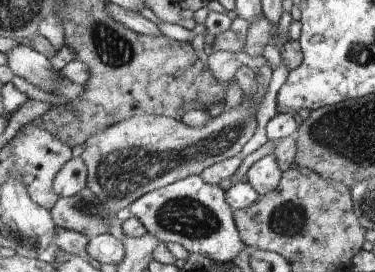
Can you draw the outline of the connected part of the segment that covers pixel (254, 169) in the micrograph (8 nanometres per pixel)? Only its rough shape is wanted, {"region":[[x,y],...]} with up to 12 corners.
{"region":[[276,156],[256,161],[247,172],[249,183],[264,196],[282,182]]}

